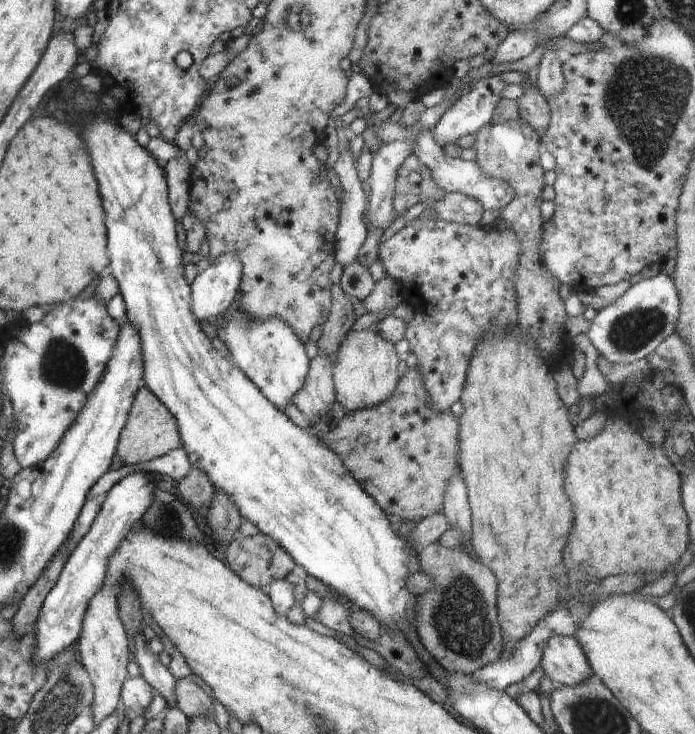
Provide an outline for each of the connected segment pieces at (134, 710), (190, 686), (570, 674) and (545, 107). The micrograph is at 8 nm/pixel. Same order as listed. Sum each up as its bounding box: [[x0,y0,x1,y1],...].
[[120,675,156,716],[174,676,214,718],[540,636,593,686],[517,75,550,138]]

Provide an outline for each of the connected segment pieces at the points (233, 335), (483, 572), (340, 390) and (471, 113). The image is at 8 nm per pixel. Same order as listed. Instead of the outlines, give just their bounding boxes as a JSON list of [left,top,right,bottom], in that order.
[[215,307,310,412],[416,542,503,675],[333,327,401,411],[434,75,508,148]]

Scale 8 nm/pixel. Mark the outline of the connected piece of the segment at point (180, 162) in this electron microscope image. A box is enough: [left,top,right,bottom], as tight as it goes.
[164,148,191,221]

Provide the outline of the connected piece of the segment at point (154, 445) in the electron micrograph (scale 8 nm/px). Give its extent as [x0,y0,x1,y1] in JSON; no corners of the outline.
[115,387,182,465]

